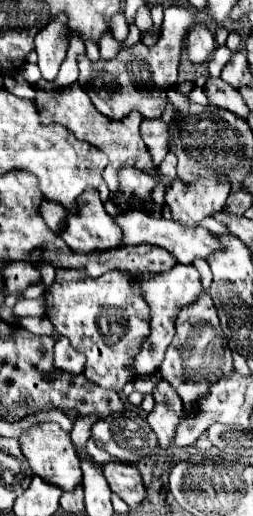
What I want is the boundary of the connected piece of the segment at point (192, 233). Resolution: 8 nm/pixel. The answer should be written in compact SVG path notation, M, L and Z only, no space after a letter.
M127 211L119 217L115 217L115 223L119 223L119 227L123 229L123 245L141 245L141 243L149 243L149 245L157 245L167 249L179 263L193 263L193 259L201 257L205 259L207 255L211 255L211 251L219 249L219 235L211 233L203 227L181 227L175 221L163 219L159 215L147 215L143 211Z

